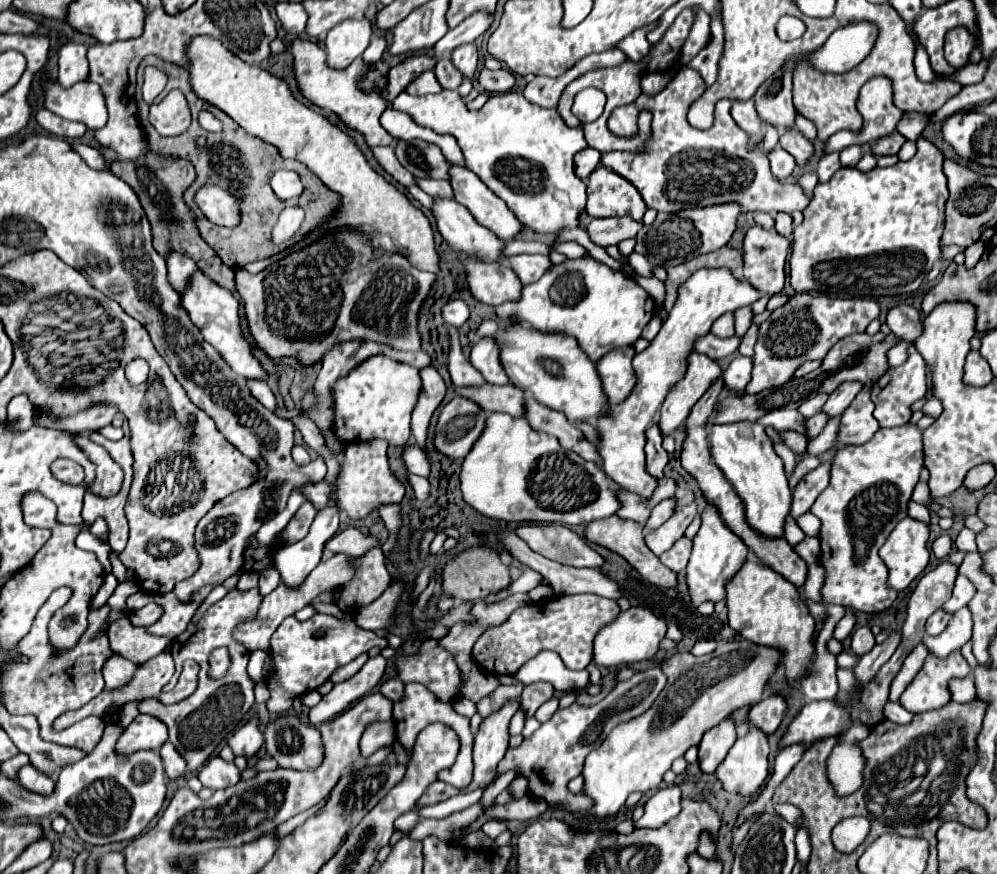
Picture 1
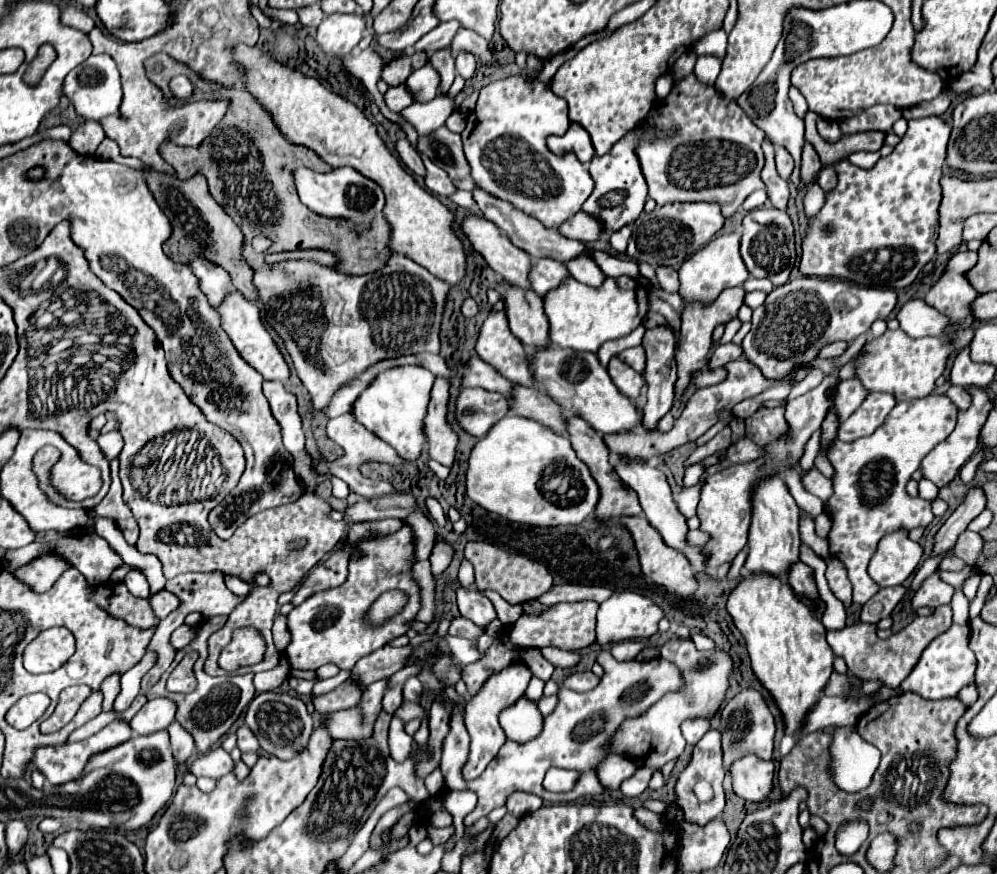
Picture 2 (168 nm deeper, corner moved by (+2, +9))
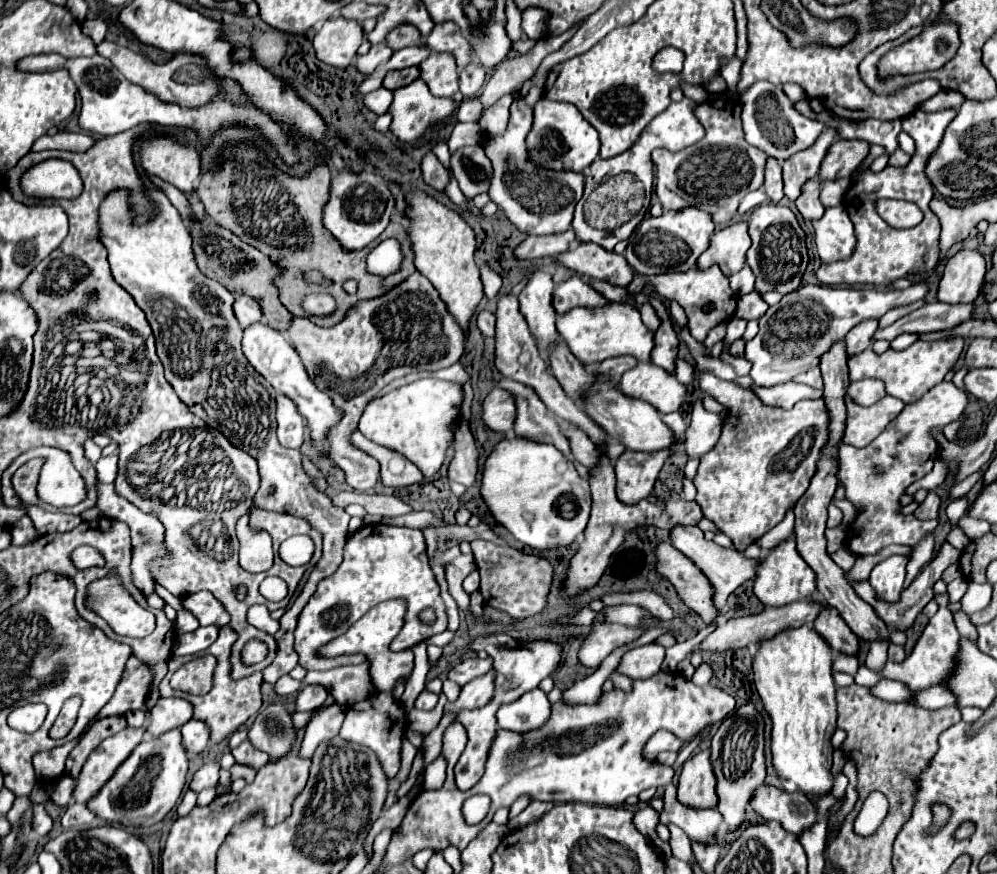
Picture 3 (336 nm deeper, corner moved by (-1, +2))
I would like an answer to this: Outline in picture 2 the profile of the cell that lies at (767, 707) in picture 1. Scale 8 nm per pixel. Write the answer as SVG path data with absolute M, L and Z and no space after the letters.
M744 689L734 699L730 699L722 709L722 747L724 747L724 767L730 769L730 763L754 753L762 759L772 759L772 739L774 739L774 717L768 709L768 703L764 701L762 693L756 689Z

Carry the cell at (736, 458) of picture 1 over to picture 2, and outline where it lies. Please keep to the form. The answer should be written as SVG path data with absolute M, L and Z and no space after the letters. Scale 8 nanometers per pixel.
M778 473L768 475L754 487L752 495L754 511L752 511L752 523L750 523L750 537L748 537L748 557L746 557L746 571L750 573L772 573L772 575L786 575L792 563L798 561L798 547L800 547L800 535L798 535L798 515L800 509L794 503L792 495L788 493L786 483L780 479Z

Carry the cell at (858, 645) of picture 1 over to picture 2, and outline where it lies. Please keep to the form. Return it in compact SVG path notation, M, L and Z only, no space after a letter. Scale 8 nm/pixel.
M890 587L890 589L880 589L864 607L860 613L862 623L878 623L884 617L890 617L894 607L904 595L904 587Z

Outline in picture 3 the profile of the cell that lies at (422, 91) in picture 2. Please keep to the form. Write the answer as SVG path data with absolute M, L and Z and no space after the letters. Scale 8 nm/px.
M417 78L413 80L409 86L405 88L397 88L393 92L393 104L389 106L389 114L393 116L391 122L391 132L401 140L401 142L415 142L419 138L425 136L425 132L429 128L433 128L439 122L445 122L447 118L451 118L451 114L459 108L459 102L455 102L453 98L437 98L429 92L427 84Z

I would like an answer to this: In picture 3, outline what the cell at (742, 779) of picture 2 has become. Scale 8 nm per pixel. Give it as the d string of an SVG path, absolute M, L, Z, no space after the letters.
M759 786L751 808L765 820L777 820L787 832L799 836L817 822L817 804L803 792L785 792L775 786Z

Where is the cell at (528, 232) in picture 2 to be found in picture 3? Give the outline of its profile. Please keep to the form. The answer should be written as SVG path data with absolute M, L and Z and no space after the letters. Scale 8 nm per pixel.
M579 244L577 250L567 250L557 256L557 264L575 270L581 276L609 282L613 286L629 286L635 270L621 254L603 250L597 244Z

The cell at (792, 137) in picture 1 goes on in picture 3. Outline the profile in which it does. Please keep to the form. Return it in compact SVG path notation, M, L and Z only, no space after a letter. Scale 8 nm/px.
M813 178L805 184L803 194L797 198L795 204L805 220L817 220L825 212L825 206L819 200L819 192L821 192L821 182L817 178Z

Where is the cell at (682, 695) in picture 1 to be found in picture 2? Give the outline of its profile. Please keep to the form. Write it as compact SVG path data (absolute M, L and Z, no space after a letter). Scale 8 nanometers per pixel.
M670 637L660 647L660 657L668 659L682 671L684 685L678 691L666 693L658 703L654 703L654 707L650 707L642 715L634 719L624 719L618 733L614 733L606 743L610 755L626 757L638 769L640 767L662 769L668 761L678 759L686 747L680 725L686 719L712 719L726 699L726 693L730 689L730 677L734 673L734 659L726 651L722 649L698 651L692 639Z

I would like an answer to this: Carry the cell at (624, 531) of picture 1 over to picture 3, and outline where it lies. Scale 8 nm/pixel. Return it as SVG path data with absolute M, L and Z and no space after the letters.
M669 542L657 546L657 572L665 576L679 592L681 600L695 610L709 626L719 618L719 610L713 604L713 586L705 574Z

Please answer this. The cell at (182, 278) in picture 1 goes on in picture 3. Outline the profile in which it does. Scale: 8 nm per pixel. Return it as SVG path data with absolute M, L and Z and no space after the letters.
M237 296L235 304L233 304L233 310L235 310L235 316L237 316L237 320L239 320L239 324L243 328L251 326L253 322L261 322L263 320L259 302L249 298L249 296Z

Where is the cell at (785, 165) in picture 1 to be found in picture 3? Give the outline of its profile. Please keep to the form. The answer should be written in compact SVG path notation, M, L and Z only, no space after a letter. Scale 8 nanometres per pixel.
M825 128L825 132L819 136L815 146L809 150L793 154L789 160L783 162L783 182L785 182L785 196L789 200L797 200L801 196L803 184L807 180L813 180L819 172L821 160L825 158L829 146L835 142L837 132Z

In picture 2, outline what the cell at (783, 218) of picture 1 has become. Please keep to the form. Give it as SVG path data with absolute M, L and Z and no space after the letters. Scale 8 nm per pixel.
M766 139L762 143L762 151L766 157L766 165L762 169L762 181L766 183L766 191L768 191L768 199L776 209L786 211L786 203L788 203L788 183L776 173L774 167L774 145Z

